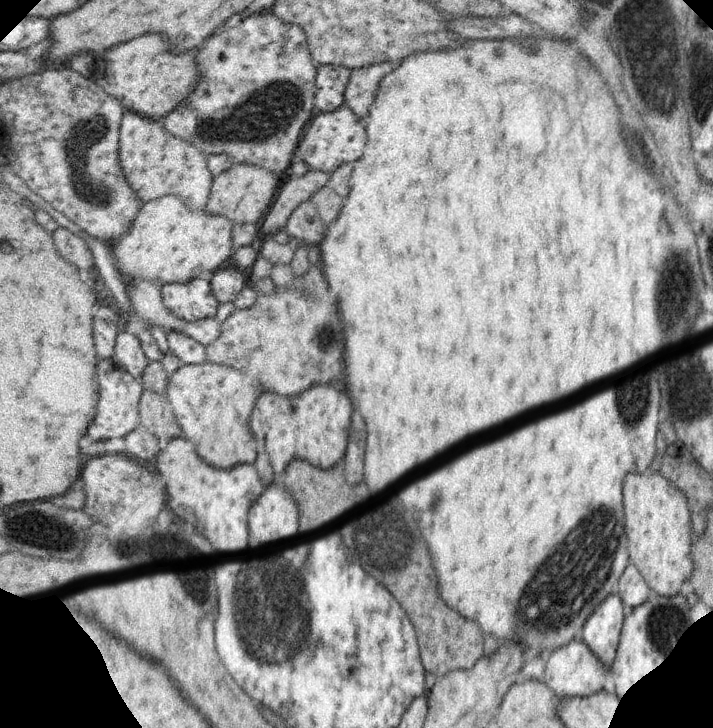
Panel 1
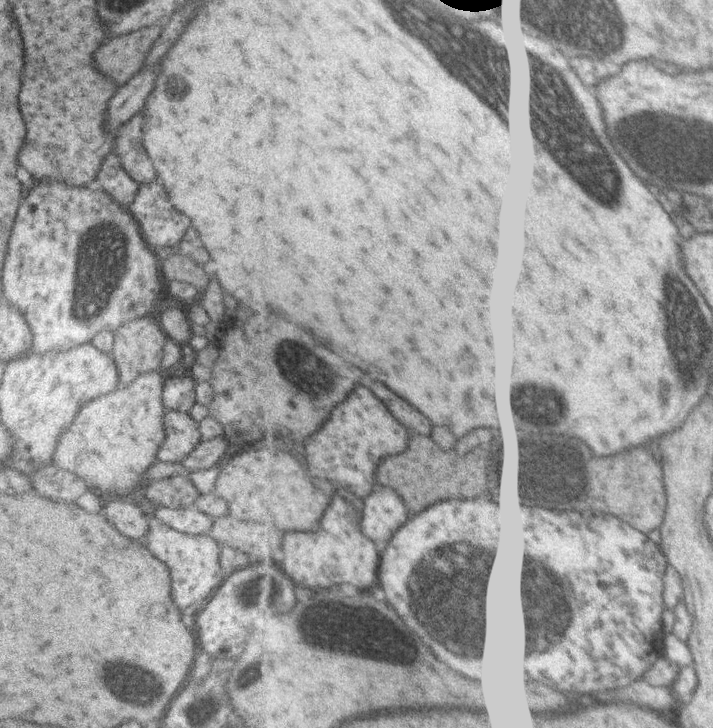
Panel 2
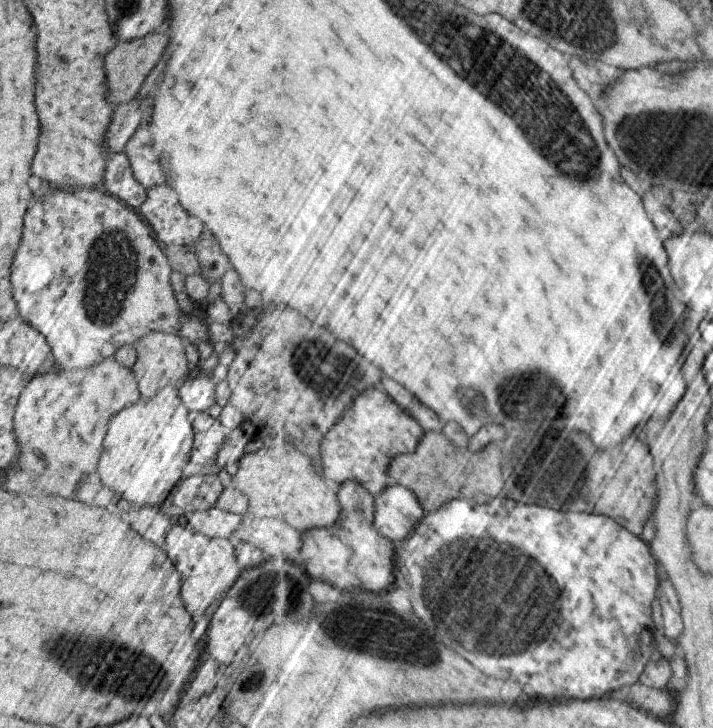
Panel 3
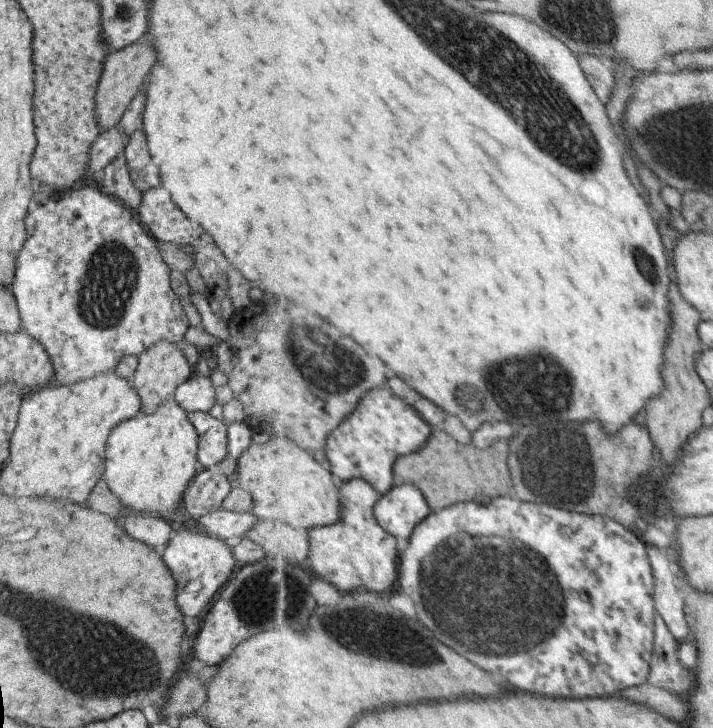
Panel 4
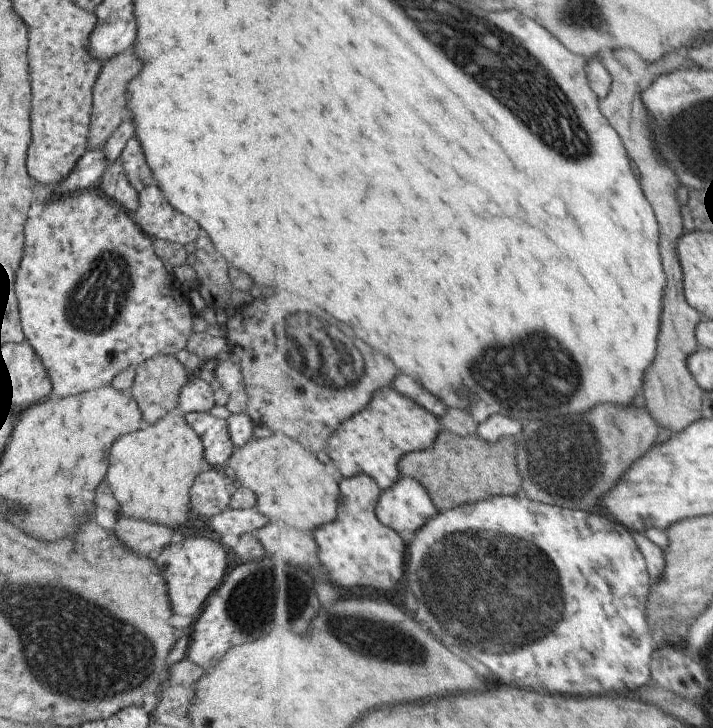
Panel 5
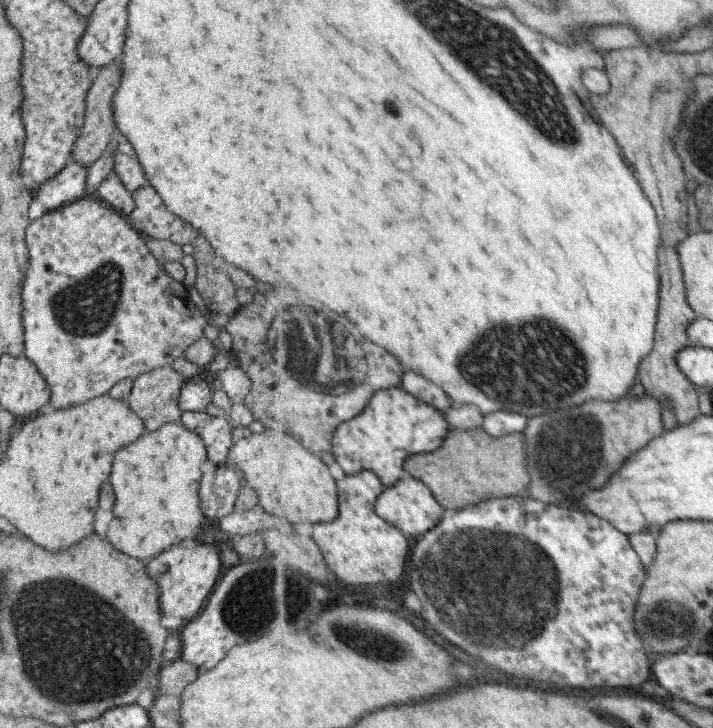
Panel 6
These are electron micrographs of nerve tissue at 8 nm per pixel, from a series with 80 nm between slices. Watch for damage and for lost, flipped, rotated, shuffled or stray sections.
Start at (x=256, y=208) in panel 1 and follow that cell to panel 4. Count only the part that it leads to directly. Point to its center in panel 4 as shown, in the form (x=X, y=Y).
(x=159, y=371)

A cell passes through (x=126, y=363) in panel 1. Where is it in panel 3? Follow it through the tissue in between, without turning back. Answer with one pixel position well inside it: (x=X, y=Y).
(x=214, y=523)

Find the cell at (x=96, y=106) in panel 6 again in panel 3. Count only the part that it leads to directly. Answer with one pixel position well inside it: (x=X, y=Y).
(x=121, y=65)

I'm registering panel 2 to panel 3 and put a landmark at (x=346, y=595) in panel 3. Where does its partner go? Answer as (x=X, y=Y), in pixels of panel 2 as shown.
(x=330, y=595)

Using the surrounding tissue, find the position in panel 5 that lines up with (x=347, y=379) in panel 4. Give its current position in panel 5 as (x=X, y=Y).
(x=347, y=379)

